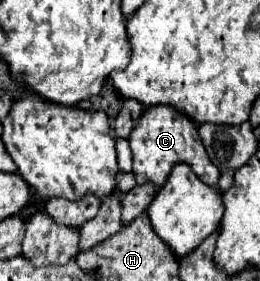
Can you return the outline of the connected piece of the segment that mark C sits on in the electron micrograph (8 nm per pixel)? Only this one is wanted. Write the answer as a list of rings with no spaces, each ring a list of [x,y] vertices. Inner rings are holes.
[[[155,105],[145,109],[129,135],[129,145],[133,149],[133,173],[139,185],[153,183],[157,189],[163,187],[171,169],[179,163],[187,163],[205,185],[215,187],[219,181],[219,169],[209,161],[195,123],[169,105]]]

